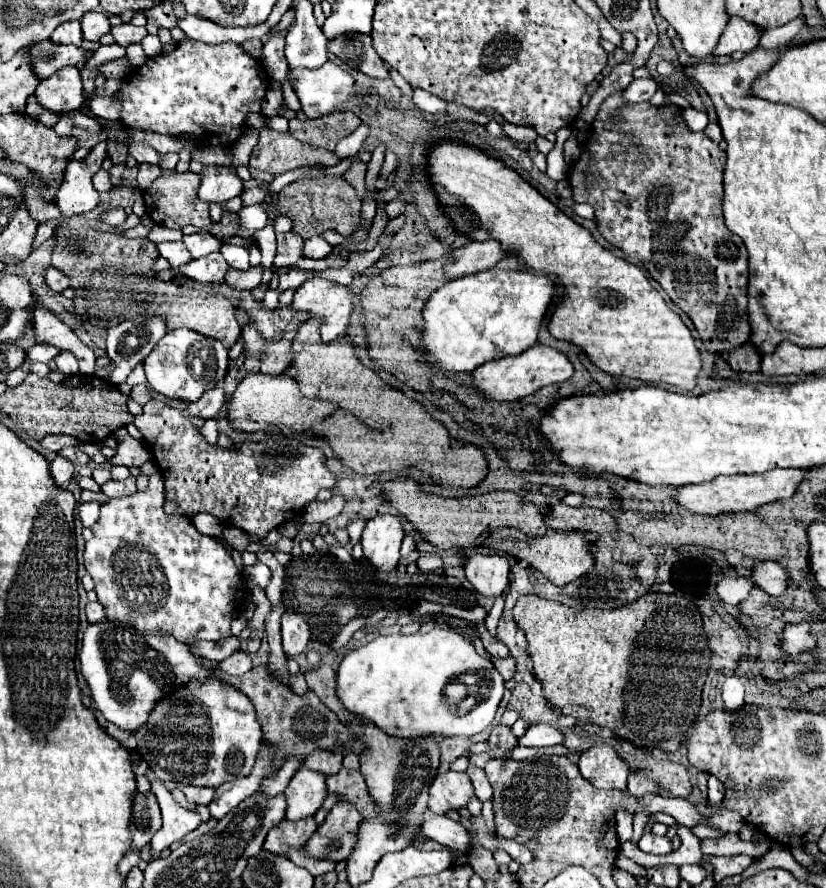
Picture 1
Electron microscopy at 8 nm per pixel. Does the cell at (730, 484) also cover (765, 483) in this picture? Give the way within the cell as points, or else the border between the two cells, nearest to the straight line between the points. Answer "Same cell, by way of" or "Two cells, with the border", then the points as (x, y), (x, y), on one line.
Same cell, by way of (747, 487)

